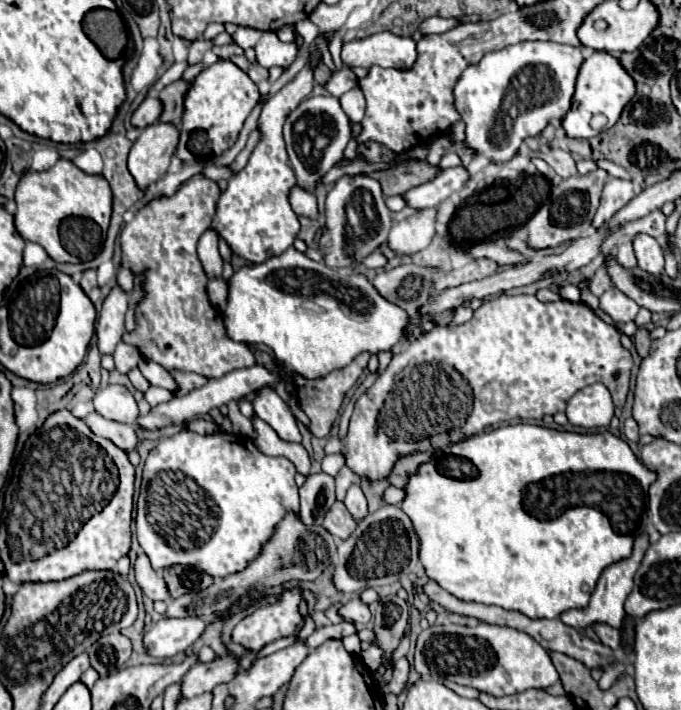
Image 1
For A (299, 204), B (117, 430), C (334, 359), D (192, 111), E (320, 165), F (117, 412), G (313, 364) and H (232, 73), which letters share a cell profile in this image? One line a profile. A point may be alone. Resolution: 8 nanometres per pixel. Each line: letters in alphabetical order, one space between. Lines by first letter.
A
B
C G
D H
E
F

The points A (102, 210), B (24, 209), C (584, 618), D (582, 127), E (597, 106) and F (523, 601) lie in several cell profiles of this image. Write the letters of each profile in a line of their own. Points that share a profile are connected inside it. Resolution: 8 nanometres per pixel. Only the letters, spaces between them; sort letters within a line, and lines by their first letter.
A B
C
D E
F

